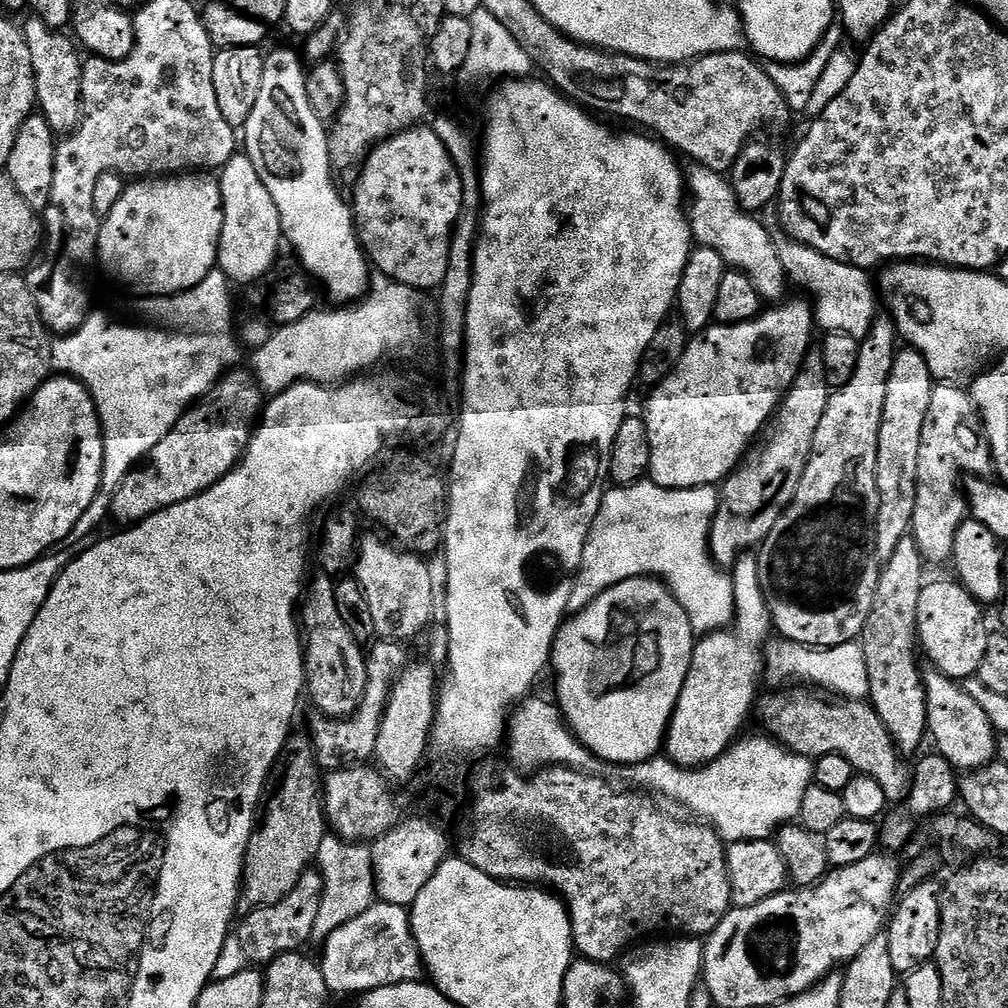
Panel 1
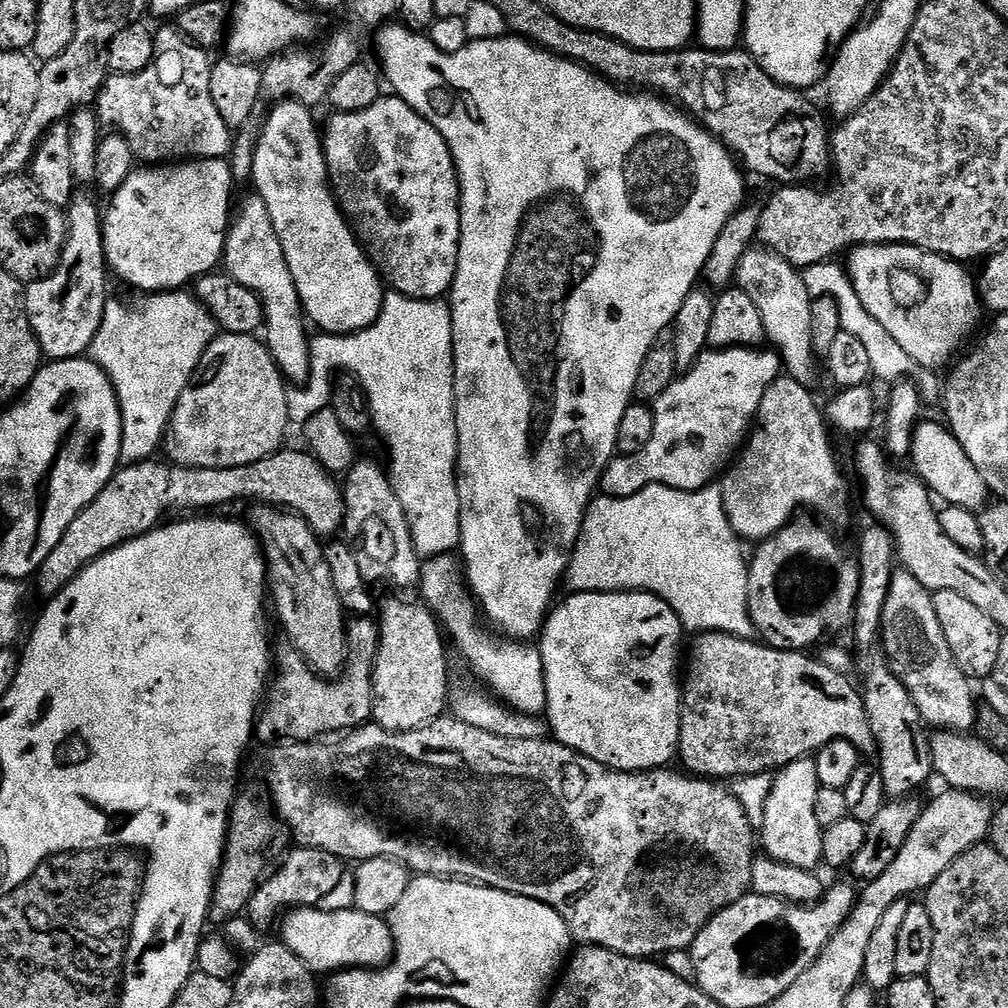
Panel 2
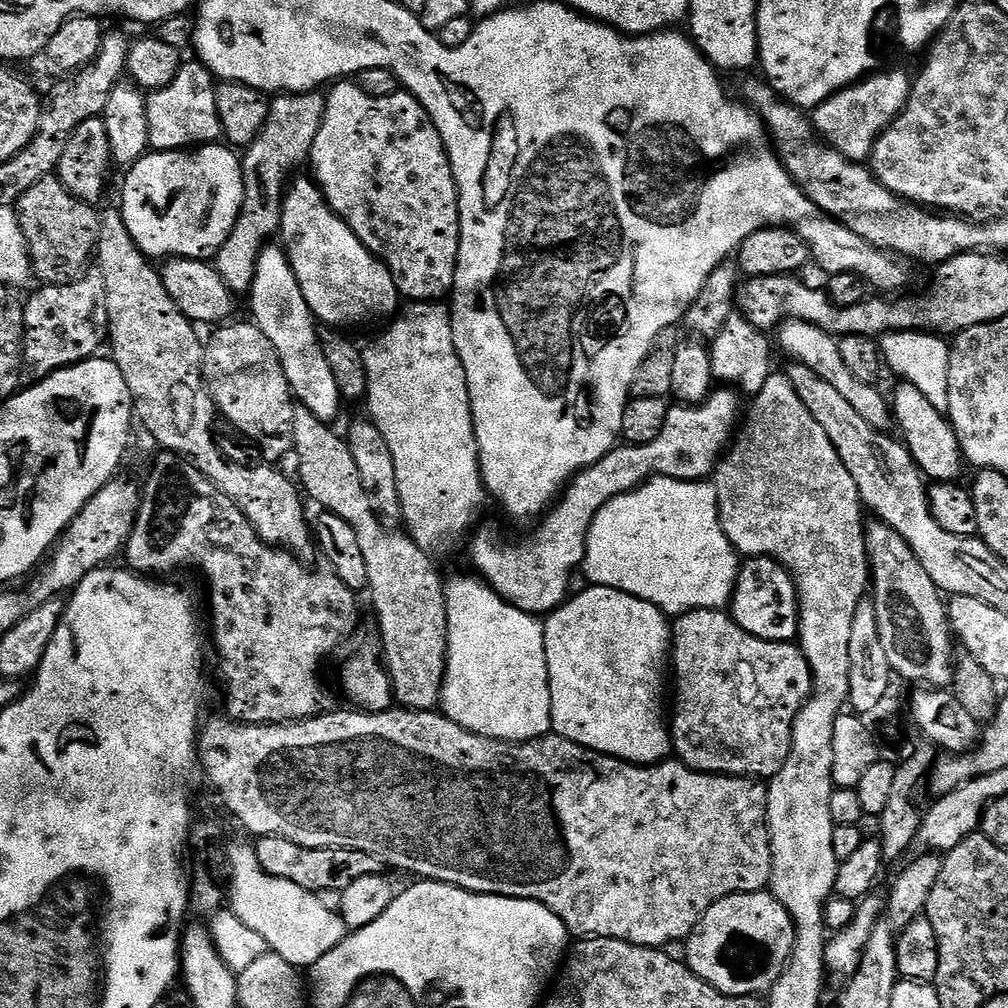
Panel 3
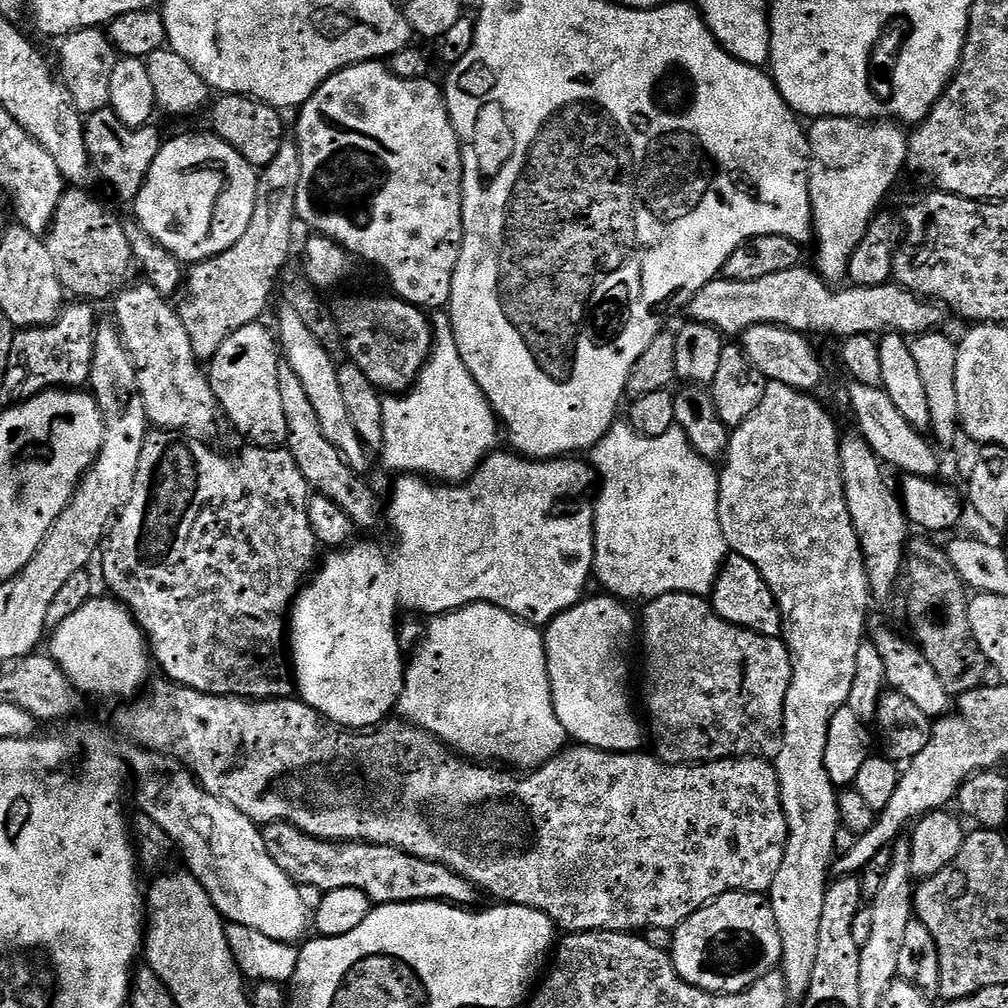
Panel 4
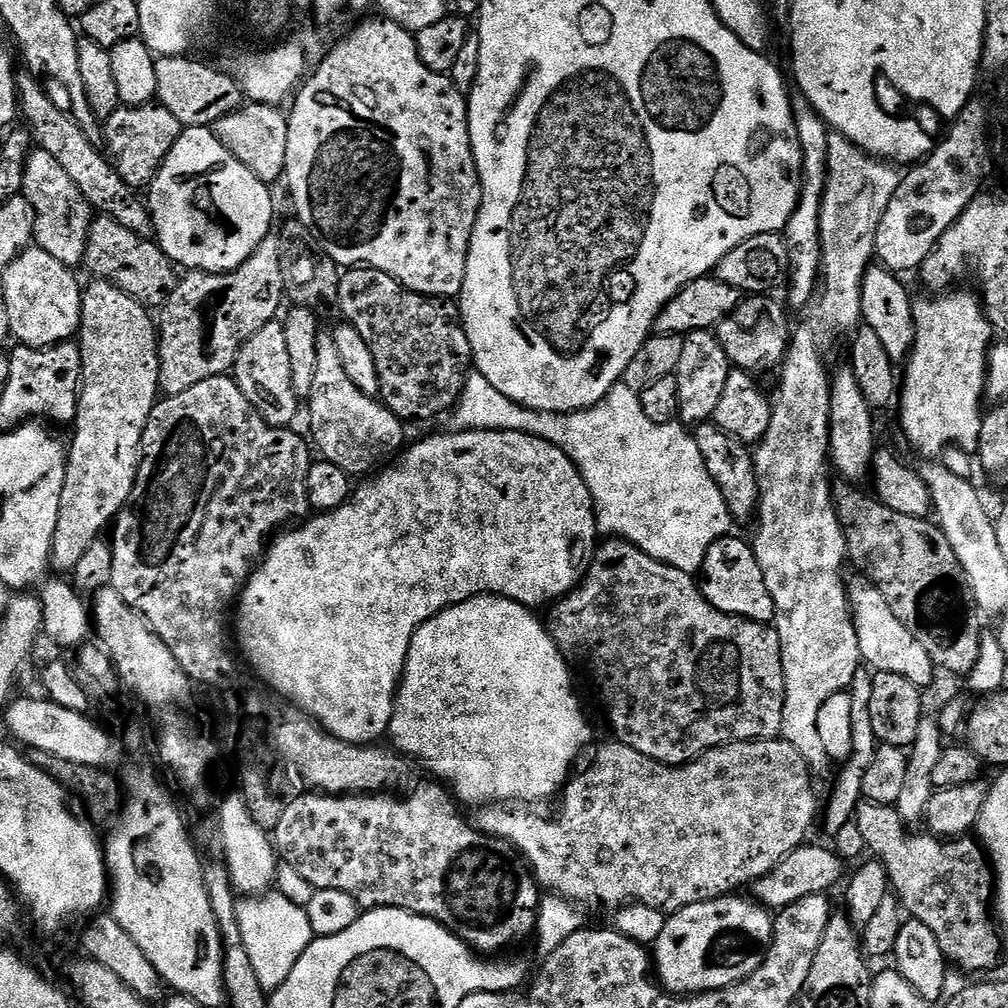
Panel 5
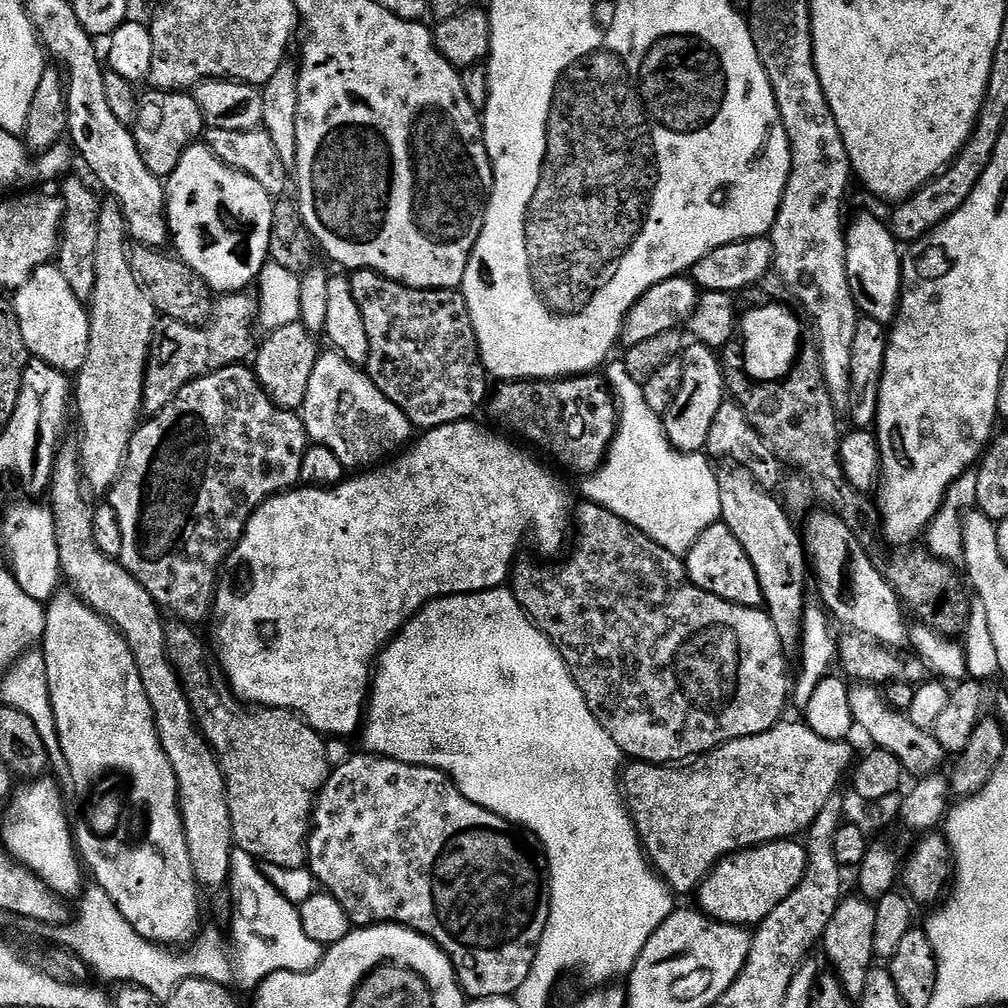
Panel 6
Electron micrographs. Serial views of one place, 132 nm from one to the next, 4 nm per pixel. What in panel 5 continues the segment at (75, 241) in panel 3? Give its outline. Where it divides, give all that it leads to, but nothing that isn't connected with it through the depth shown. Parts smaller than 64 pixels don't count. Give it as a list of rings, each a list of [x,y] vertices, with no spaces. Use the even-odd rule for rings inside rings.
[[[103,214],[97,215],[90,226],[84,264],[93,277],[108,280],[149,310],[163,306],[178,283],[177,265],[168,259],[155,239],[134,234],[134,230],[126,230],[126,226]]]

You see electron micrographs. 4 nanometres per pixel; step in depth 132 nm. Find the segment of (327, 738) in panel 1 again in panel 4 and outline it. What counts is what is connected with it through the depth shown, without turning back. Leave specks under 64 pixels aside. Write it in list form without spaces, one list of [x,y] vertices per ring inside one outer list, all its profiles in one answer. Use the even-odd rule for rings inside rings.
[[[152,430],[149,431],[146,442],[142,446],[142,458],[138,458],[138,474],[134,482],[134,494],[130,494],[130,502],[121,510],[120,515],[116,517],[113,525],[108,530],[108,535],[104,537],[103,545],[98,553],[98,565],[100,564],[100,572],[104,575],[104,580],[108,583],[108,588],[113,597],[119,600],[125,608],[131,612],[132,617],[136,619],[136,624],[140,627],[140,631],[146,637],[146,643],[150,649],[151,659],[161,668],[163,675],[167,679],[173,680],[175,684],[186,686],[190,690],[198,690],[202,694],[214,694],[215,696],[243,696],[245,700],[287,700],[294,692],[294,669],[290,663],[289,653],[286,651],[286,621],[290,616],[290,609],[296,595],[300,593],[300,589],[304,587],[309,579],[310,573],[317,567],[318,545],[316,535],[314,534],[314,526],[310,526],[310,510],[308,509],[308,498],[310,489],[306,478],[302,474],[302,470],[298,468],[298,462],[294,460],[294,454],[288,452],[284,446],[251,446],[252,448],[244,448],[240,452],[240,456],[223,456],[220,452],[215,452],[208,444],[203,444],[203,439],[193,438],[188,434],[181,434],[171,430]]]

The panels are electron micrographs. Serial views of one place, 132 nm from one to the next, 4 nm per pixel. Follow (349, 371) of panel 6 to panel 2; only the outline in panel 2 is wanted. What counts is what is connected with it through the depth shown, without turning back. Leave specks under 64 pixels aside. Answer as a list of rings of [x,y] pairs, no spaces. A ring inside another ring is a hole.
[[[249,194],[238,212],[239,208],[231,221],[228,238],[224,241],[223,267],[227,275],[242,282],[246,290],[254,290],[264,307],[268,353],[280,367],[280,374],[285,381],[303,386],[308,383],[308,375],[312,372],[312,346],[310,335],[304,329],[306,313],[300,305],[290,266],[286,266],[282,242],[278,242],[274,222],[270,222],[270,210],[266,210],[266,202],[262,202],[260,196]]]

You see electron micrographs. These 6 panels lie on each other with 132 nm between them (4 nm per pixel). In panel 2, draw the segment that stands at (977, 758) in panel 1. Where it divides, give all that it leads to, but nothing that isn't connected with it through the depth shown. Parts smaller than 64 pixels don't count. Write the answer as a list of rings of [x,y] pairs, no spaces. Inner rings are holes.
[[[903,570],[892,573],[890,592],[886,594],[886,610],[882,610],[880,634],[882,650],[884,648],[888,654],[886,662],[893,674],[906,686],[906,690],[910,690],[910,698],[914,698],[914,706],[918,706],[920,717],[924,720],[925,725],[936,730],[971,733],[976,726],[978,707],[974,688],[968,685],[971,684],[969,677],[965,676],[964,671],[958,666],[958,662],[950,650],[950,642],[946,642],[946,634],[942,634],[942,622],[938,622],[932,593],[926,586],[922,586],[922,582],[918,582],[918,578],[914,578],[914,574]]]

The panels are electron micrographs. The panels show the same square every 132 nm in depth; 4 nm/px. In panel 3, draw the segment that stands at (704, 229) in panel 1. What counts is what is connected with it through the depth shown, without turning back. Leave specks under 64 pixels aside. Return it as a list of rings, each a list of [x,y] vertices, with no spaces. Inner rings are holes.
[[[785,321],[780,325],[778,335],[780,335],[779,351],[781,348],[790,356],[789,359],[810,366],[810,370],[814,370],[814,374],[818,374],[818,378],[830,382],[830,386],[834,386],[834,390],[841,392],[842,398],[846,398],[846,402],[850,402],[850,406],[854,406],[854,411],[860,417],[866,418],[866,422],[871,428],[884,430],[889,427],[887,424],[893,423],[894,417],[890,411],[889,397],[883,396],[877,385],[862,382],[859,378],[854,378],[854,374],[850,374],[850,370],[846,370],[846,361],[842,358],[842,350],[837,337],[831,336],[817,324],[800,321]]]

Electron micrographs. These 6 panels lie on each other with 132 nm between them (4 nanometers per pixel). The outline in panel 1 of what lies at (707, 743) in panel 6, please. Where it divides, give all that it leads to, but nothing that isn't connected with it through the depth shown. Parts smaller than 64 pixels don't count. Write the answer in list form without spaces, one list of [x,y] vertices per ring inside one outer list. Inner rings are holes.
[[[792,686],[784,690],[776,690],[759,701],[758,716],[764,723],[763,731],[774,740],[779,740],[781,744],[790,752],[796,752],[800,756],[809,758],[819,758],[826,754],[838,754],[850,762],[850,766],[859,775],[874,778],[878,786],[886,793],[889,805],[895,804],[905,799],[910,787],[910,768],[904,765],[901,753],[897,752],[896,744],[892,736],[882,726],[882,718],[872,708],[871,703],[862,700],[848,700],[844,696],[835,696],[833,692],[825,692],[823,688],[813,688],[811,686]]]

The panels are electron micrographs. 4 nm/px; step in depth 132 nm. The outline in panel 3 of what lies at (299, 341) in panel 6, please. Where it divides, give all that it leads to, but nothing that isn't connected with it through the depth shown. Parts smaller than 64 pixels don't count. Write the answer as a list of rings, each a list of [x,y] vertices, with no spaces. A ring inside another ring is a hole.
[[[228,322],[217,327],[216,332],[204,344],[204,384],[216,403],[216,411],[224,416],[244,436],[249,436],[260,447],[265,461],[280,462],[284,455],[292,452],[292,435],[294,434],[294,403],[292,387],[288,385],[282,362],[266,334],[254,322],[236,324]]]

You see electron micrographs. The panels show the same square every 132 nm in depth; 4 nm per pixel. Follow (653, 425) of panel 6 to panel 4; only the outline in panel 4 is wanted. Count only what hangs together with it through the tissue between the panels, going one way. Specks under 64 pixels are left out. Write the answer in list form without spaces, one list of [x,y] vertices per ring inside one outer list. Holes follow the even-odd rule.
[[[448,314],[432,320],[434,343],[432,354],[424,364],[415,384],[403,394],[388,394],[383,397],[382,418],[384,419],[384,464],[392,474],[415,474],[431,478],[436,482],[463,482],[476,471],[484,457],[497,447],[496,435],[502,428],[496,412],[490,406],[486,394],[474,382],[466,362],[458,354],[456,339],[452,333],[452,318]],[[627,422],[613,424],[612,429],[591,448],[591,456],[591,467],[599,480],[598,495],[594,500],[594,572],[604,583],[603,591],[624,602],[647,602],[671,592],[707,597],[716,584],[725,556],[730,552],[718,522],[720,477],[717,465],[702,459],[692,449],[681,428],[671,428],[661,436],[639,436]]]

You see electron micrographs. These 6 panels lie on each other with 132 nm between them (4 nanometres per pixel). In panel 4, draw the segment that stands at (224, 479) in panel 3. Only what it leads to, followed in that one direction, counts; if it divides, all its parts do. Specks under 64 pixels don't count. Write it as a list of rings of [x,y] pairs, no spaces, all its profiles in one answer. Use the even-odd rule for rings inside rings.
[[[141,282],[141,284],[133,283],[131,286],[124,289],[123,292],[119,293],[115,297],[116,300],[116,317],[114,317],[114,323],[117,328],[120,329],[120,336],[124,339],[124,345],[126,350],[130,354],[130,358],[134,362],[136,367],[136,373],[138,374],[138,388],[142,394],[142,402],[146,406],[146,414],[148,415],[149,421],[157,429],[160,430],[171,430],[174,432],[184,434],[204,434],[200,432],[208,432],[216,424],[216,419],[221,419],[222,409],[219,402],[216,400],[216,395],[212,389],[212,383],[208,380],[207,371],[202,367],[201,361],[197,360],[194,354],[194,346],[190,344],[190,334],[186,332],[186,326],[182,322],[179,311],[175,307],[172,308],[170,305],[169,297],[161,294],[153,284],[147,282]]]

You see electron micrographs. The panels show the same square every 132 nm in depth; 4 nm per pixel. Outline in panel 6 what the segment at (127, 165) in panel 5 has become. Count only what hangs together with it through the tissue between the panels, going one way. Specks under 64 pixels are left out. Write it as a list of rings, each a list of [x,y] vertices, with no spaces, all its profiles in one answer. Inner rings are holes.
[[[148,90],[148,93],[140,96],[136,123],[131,125],[131,129],[138,146],[138,154],[142,154],[142,162],[146,162],[146,166],[154,175],[167,178],[178,166],[186,149],[203,137],[206,125],[195,95],[187,91]]]

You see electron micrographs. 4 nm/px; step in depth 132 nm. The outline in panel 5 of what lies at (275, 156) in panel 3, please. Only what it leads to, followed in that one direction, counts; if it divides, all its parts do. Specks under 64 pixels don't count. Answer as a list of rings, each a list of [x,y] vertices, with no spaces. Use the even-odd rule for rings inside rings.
[[[268,235],[264,241],[258,246],[258,250],[250,258],[246,258],[246,262],[242,262],[242,266],[238,266],[229,272],[197,272],[195,270],[187,273],[188,277],[181,279],[177,283],[176,288],[170,294],[170,298],[159,309],[158,315],[158,343],[160,346],[160,390],[161,393],[169,396],[177,396],[182,394],[182,390],[190,390],[190,386],[198,386],[198,382],[206,382],[206,378],[214,378],[231,373],[236,366],[236,359],[242,347],[250,337],[258,330],[262,330],[262,326],[266,326],[271,320],[277,319],[276,311],[280,308],[280,303],[286,300],[284,290],[284,279],[282,278],[282,266],[280,265],[280,242],[275,235]]]

